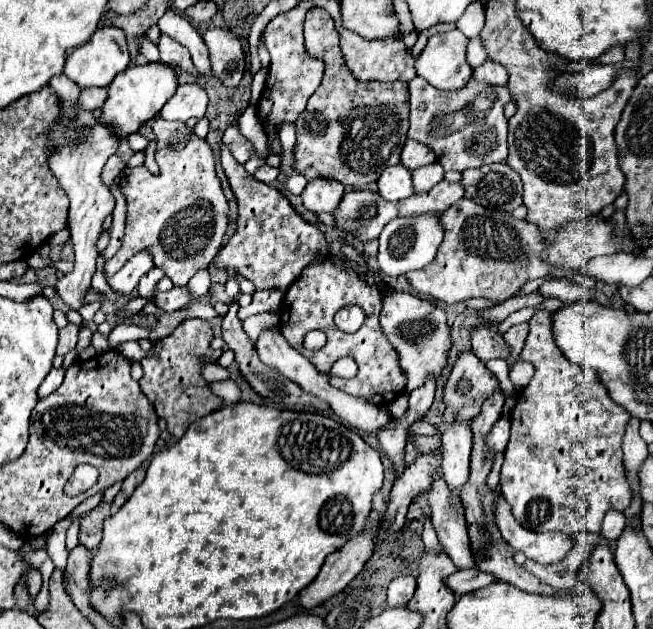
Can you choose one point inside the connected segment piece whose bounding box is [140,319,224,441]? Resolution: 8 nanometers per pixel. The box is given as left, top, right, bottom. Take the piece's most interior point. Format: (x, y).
(172, 380)

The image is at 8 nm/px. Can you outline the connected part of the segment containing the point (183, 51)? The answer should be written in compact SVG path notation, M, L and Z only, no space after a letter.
M160 35L158 41L158 49L160 49L160 61L170 65L170 67L180 67L186 73L190 73L192 77L198 77L196 67L192 65L192 59L188 55L188 49L182 47L178 41L170 39L168 35Z

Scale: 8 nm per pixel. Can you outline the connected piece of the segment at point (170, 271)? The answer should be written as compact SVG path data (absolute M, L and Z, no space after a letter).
M190 133L188 141L180 149L156 149L154 159L158 163L158 173L152 173L148 167L140 165L130 169L124 179L124 185L120 185L120 191L126 197L128 207L126 229L122 247L110 261L106 261L104 269L108 275L114 275L120 267L124 267L124 263L132 255L136 255L138 251L148 251L154 257L154 265L164 269L164 273L172 279L174 285L182 287L192 279L196 271L206 269L218 253L228 227L228 201L222 193L220 181L214 171L212 149L204 139L198 139L194 133Z

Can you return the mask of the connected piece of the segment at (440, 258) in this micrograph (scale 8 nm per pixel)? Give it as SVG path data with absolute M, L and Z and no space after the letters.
M460 199L442 213L440 223L444 239L436 259L428 267L406 275L410 285L422 295L430 295L448 305L472 297L506 301L514 297L524 283L550 273L550 265L540 259L544 249L542 231L524 219L518 221L510 213L486 211L472 199Z

